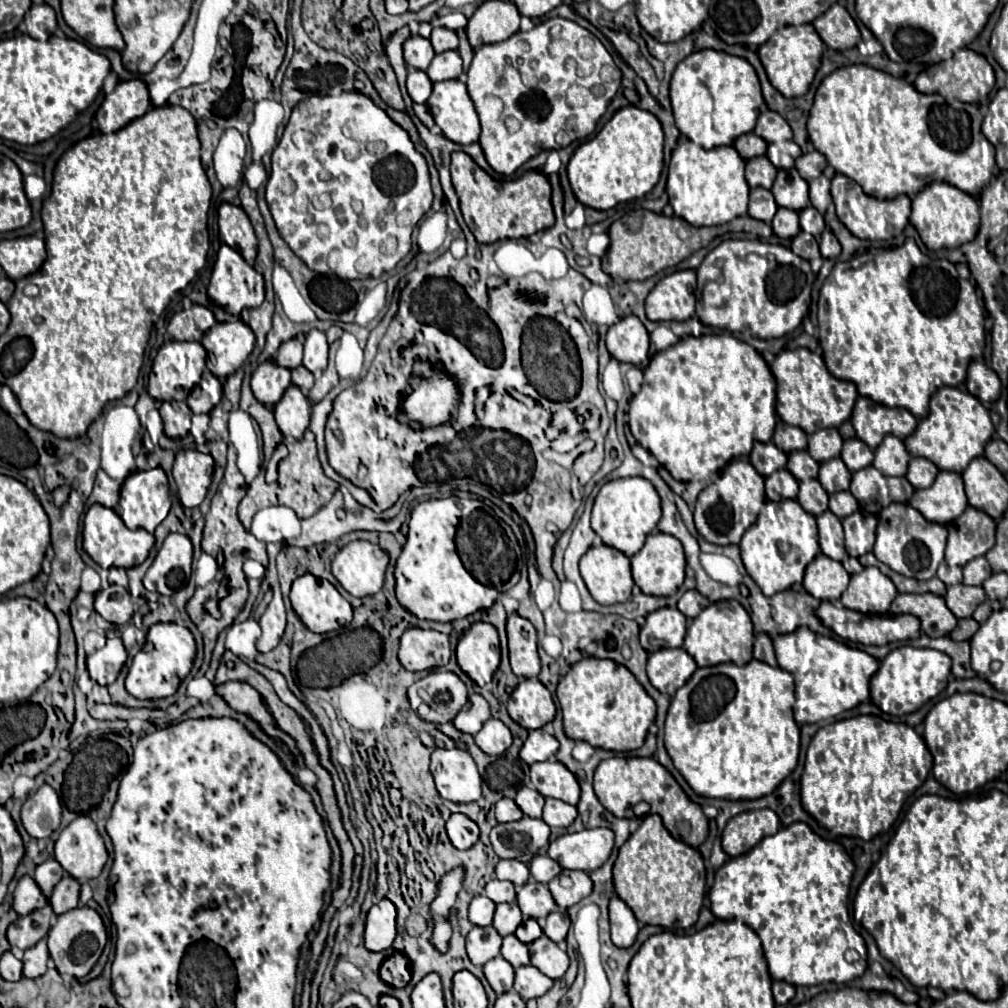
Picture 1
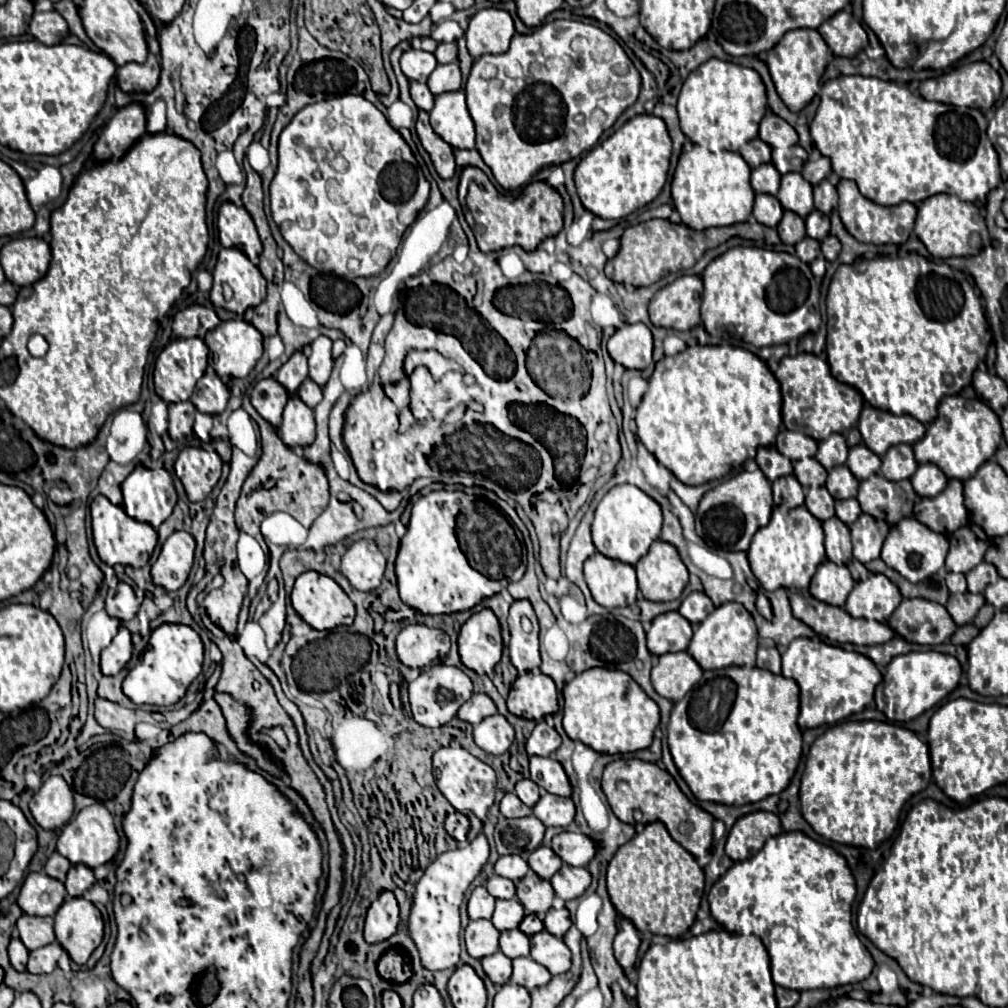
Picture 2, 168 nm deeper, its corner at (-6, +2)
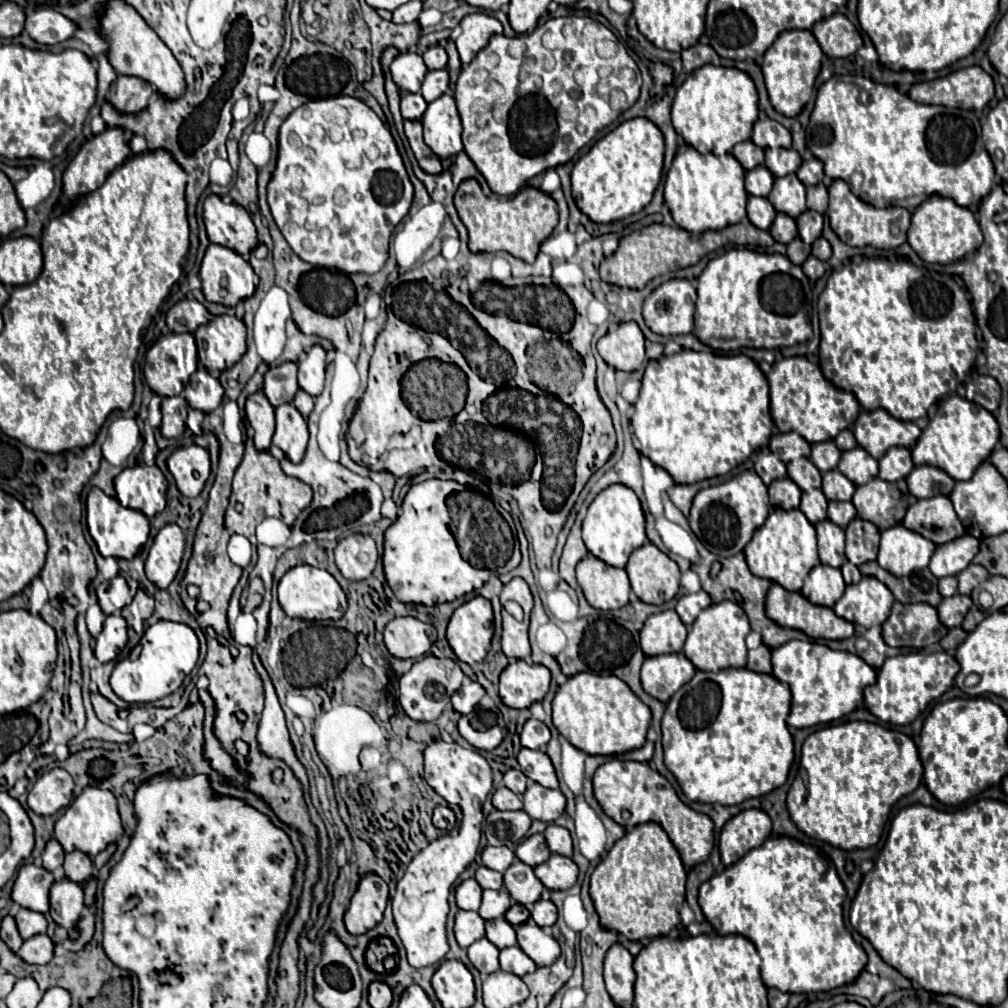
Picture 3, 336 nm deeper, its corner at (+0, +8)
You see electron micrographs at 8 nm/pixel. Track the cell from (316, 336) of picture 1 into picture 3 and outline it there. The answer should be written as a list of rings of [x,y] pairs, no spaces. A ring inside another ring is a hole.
[[[317,344],[299,362],[299,388],[311,396],[319,396],[325,380],[325,350]]]

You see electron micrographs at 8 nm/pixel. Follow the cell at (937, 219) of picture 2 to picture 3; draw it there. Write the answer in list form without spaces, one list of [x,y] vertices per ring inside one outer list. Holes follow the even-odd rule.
[[[933,196],[931,200],[927,200],[919,208],[915,208],[915,212],[911,216],[911,228],[909,228],[907,242],[921,260],[951,264],[951,262],[963,260],[967,254],[975,252],[983,242],[983,234],[981,234],[977,220],[973,218],[973,214],[967,208],[957,206],[949,198]]]

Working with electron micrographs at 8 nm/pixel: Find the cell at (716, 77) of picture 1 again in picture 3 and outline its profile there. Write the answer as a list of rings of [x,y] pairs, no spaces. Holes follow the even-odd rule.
[[[713,64],[697,68],[681,84],[671,107],[671,121],[677,134],[695,150],[715,156],[729,154],[735,144],[749,140],[757,114],[757,90],[749,74]]]

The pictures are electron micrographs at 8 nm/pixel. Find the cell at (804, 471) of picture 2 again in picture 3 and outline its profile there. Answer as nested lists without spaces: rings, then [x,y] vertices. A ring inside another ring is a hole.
[[[801,458],[797,462],[787,464],[787,472],[789,478],[803,490],[813,490],[813,488],[821,488],[821,472],[815,468],[815,464],[809,458]]]

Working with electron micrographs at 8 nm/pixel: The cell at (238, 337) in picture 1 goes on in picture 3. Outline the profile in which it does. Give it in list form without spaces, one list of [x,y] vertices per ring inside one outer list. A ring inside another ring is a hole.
[[[213,316],[213,320],[197,328],[193,336],[199,360],[211,374],[229,370],[247,350],[247,328],[243,320],[235,316]]]

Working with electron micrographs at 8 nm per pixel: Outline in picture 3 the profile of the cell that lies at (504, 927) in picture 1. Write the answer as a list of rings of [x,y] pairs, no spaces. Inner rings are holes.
[[[507,888],[501,890],[483,890],[483,902],[479,908],[479,916],[483,920],[493,920],[503,916],[511,906],[511,896]]]

